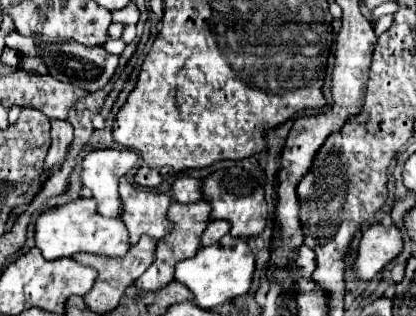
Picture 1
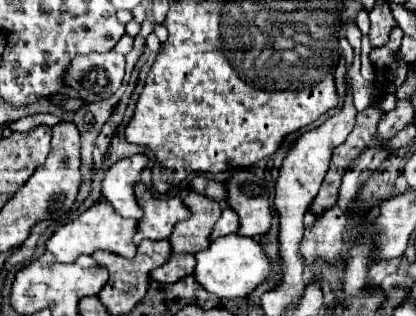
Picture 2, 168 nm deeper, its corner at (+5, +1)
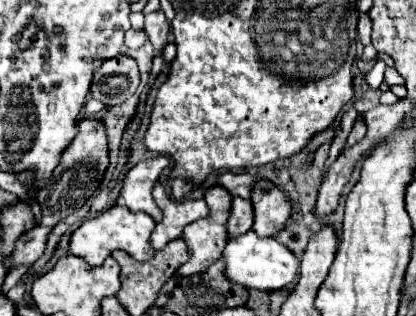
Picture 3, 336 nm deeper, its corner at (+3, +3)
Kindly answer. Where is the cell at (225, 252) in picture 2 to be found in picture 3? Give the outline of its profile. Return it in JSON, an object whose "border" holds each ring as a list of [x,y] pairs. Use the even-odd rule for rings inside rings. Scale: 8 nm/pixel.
{"border":[[[246,232],[238,238],[230,238],[224,246],[220,260],[224,260],[224,276],[228,280],[248,290],[264,290],[264,292],[286,288],[296,278],[300,268],[298,260],[286,246],[276,242],[274,238],[260,238],[254,232]]]}

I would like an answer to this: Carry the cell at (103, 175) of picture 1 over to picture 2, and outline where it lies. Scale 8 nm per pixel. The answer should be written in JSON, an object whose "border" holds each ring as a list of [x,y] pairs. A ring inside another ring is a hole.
{"border":[[[136,154],[132,158],[124,158],[116,162],[110,170],[106,170],[102,182],[102,196],[114,206],[120,216],[126,218],[142,218],[142,208],[134,196],[134,184],[140,180],[140,172],[148,166],[148,156]]]}

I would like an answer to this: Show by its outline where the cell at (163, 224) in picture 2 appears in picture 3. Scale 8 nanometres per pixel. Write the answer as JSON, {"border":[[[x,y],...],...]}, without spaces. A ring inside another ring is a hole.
{"border":[[[162,184],[154,186],[152,196],[162,208],[162,220],[156,224],[150,240],[154,250],[160,250],[170,240],[180,238],[186,224],[208,216],[208,206],[204,200],[174,200],[166,194]]]}

